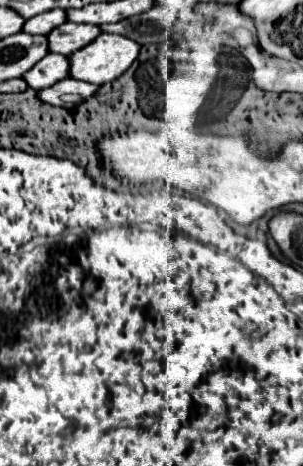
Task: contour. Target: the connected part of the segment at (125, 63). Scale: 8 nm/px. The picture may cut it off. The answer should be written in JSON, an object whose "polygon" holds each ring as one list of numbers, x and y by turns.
{"polygon":[[102,33,90,45,70,55,70,75,80,81,104,85,120,77,138,57,140,45,116,33]]}

